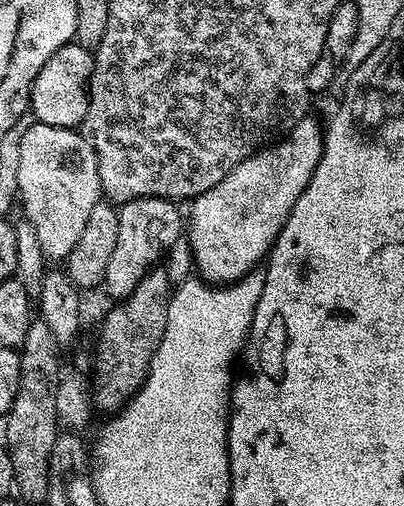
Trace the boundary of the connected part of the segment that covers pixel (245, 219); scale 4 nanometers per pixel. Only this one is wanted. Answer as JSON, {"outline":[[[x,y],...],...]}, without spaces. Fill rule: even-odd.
{"outline":[[[307,116],[299,120],[299,124],[295,124],[287,136],[256,150],[247,160],[235,164],[235,168],[231,168],[231,172],[227,172],[227,176],[215,184],[215,188],[207,188],[207,192],[192,199],[190,206],[193,207],[189,214],[187,210],[187,237],[193,249],[193,261],[198,275],[215,284],[228,284],[248,274],[268,255],[283,224],[287,224],[287,216],[295,208],[295,200],[299,200],[303,188],[307,188],[315,172],[322,141],[322,127],[317,127],[313,116]]]}

